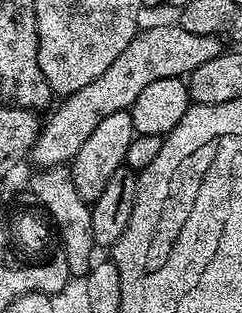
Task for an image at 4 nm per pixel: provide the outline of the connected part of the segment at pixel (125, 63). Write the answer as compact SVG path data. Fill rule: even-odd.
M175 21L163 23L160 27L144 26L139 34L133 37L133 41L129 41L129 45L125 45L125 50L117 56L117 61L113 61L113 65L109 65L109 69L105 69L105 73L101 73L101 77L97 77L97 81L85 85L85 89L77 89L72 95L66 96L60 102L63 104L59 108L56 106L50 112L50 114L52 113L51 117L46 118L42 124L36 143L32 146L30 162L35 162L34 166L39 169L70 164L71 160L77 157L77 149L81 149L81 145L85 145L89 133L93 133L93 129L97 129L97 125L101 125L101 121L105 121L105 117L110 117L113 113L130 111L133 101L137 101L137 96L148 85L153 85L153 81L165 81L165 77L183 79L190 75L193 69L197 69L197 65L205 65L205 61L213 61L213 57L222 55L225 50L225 43L222 42L224 43L224 40L218 35L189 33L189 29L180 27Z

